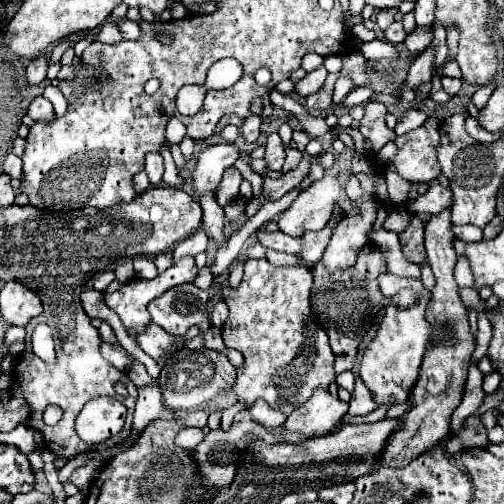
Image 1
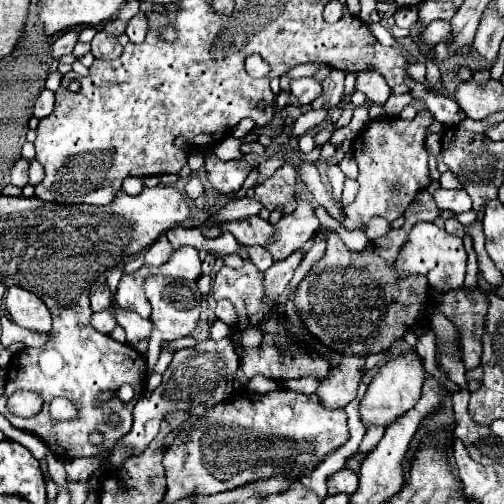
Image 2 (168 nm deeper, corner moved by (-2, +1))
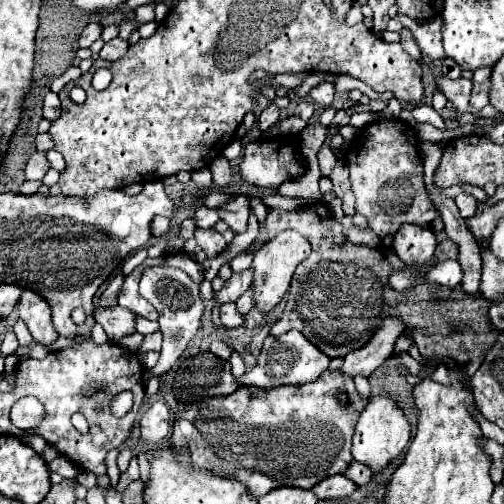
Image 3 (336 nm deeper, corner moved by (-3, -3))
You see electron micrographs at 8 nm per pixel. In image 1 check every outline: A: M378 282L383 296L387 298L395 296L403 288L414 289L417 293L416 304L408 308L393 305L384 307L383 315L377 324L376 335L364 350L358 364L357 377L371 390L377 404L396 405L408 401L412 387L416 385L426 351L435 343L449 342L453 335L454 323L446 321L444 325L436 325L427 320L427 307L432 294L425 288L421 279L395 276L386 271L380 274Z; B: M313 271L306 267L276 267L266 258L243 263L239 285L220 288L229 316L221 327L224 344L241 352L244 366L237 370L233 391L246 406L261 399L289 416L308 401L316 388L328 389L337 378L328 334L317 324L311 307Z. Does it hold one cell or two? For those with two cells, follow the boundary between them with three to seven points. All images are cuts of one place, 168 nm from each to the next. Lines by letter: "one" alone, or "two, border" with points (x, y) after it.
A: one
B: one

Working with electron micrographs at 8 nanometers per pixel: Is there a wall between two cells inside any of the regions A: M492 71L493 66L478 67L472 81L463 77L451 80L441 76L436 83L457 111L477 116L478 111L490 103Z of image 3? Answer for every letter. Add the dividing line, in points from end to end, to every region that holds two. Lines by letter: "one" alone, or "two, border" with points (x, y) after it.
A: two, border (472, 81), (469, 102), (478, 110)

